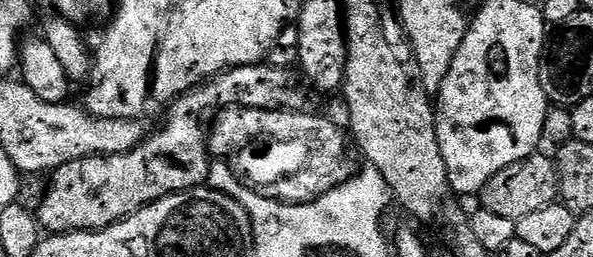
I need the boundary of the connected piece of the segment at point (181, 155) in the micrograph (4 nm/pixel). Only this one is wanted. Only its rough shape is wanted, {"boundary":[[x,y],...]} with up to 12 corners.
{"boundary":[[268,62],[172,104],[132,152],[52,172],[38,219],[97,232],[207,185],[207,112],[299,112],[305,85]]}

